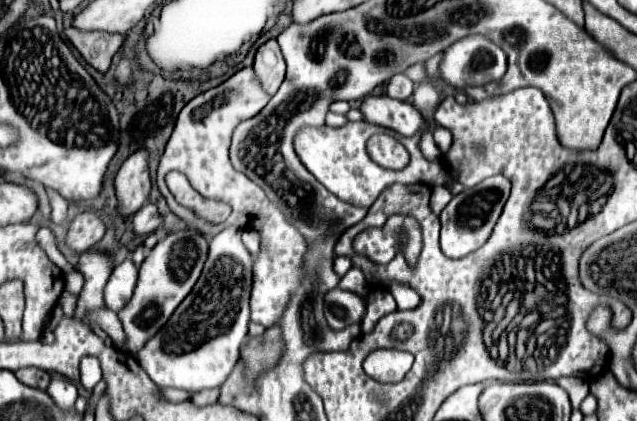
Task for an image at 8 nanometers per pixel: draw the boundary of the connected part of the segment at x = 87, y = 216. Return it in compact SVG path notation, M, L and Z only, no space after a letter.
M84 212L76 216L66 232L66 244L74 252L86 252L104 236L104 224L92 212Z

